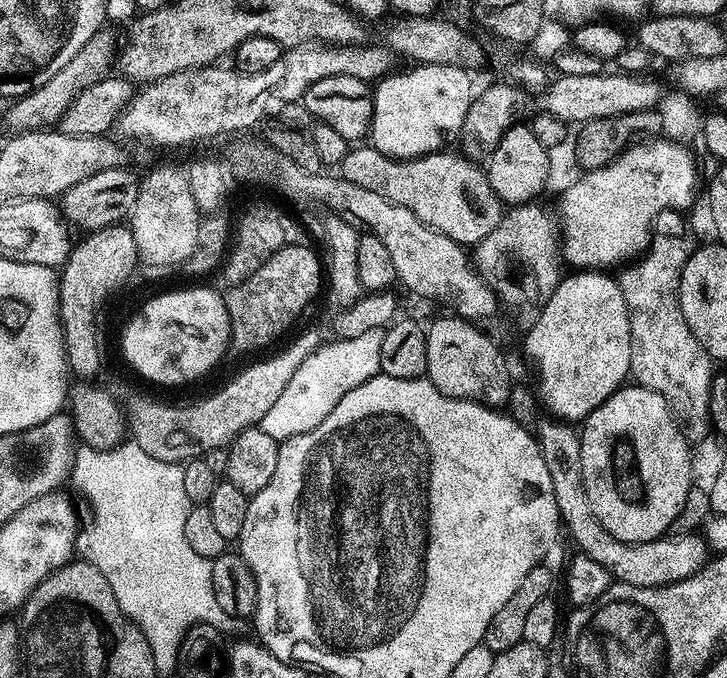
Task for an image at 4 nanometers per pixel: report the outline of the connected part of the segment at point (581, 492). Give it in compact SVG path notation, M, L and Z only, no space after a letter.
M559 418L541 419L534 428L534 435L540 443L542 450L542 458L546 458L546 470L550 470L550 478L554 482L554 498L558 502L558 510L560 511L560 519L563 527L572 534L572 540L577 544L579 551L583 555L594 558L594 562L598 562L598 566L606 566L606 570L612 576L613 581L621 584L629 584L630 586L642 586L643 588L657 588L663 584L673 584L679 580L684 580L688 576L693 576L695 572L700 571L706 563L706 544L699 535L673 535L665 534L658 540L650 542L642 542L641 544L627 544L618 538L614 538L614 534L610 534L610 530L606 530L606 526L602 526L602 522L598 522L598 518L592 513L592 507L588 501L588 495L584 489L584 479L582 478L582 450L580 449L580 433L571 423L565 422Z

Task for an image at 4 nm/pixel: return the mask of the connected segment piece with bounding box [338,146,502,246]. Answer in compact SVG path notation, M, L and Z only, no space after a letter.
M352 146L338 160L338 175L354 186L374 190L382 198L390 198L398 206L406 206L426 226L446 234L455 244L474 246L502 215L502 201L496 197L488 181L487 171L479 163L455 151L441 150L413 160L394 160L371 146Z

